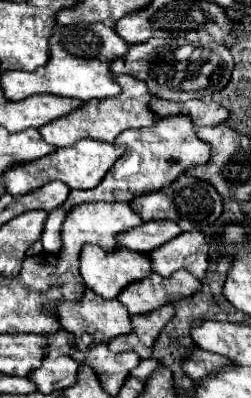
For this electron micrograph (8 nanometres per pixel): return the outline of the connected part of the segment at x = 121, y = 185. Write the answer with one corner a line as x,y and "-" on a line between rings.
186,115
158,119
152,129
126,129
116,139
116,145
124,145
126,153
108,171
104,181
98,187
94,187
92,191
70,191
68,199
48,215
46,229
42,235
42,245
44,245
46,253
60,251
60,229
66,219
66,213
74,205
90,203
90,201
132,201
132,197
160,191
164,187
170,187
186,169
208,163
210,155
212,155
210,145
196,137
192,119

